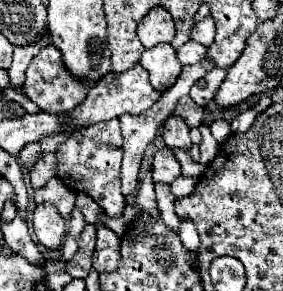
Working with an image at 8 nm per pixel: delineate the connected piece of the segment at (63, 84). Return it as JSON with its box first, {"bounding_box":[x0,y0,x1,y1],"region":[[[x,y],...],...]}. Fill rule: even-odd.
{"bounding_box":[25,44,89,116],"region":[[[49,44],[47,48],[43,48],[29,64],[27,68],[27,78],[25,78],[25,92],[27,96],[47,114],[53,114],[53,116],[61,116],[69,110],[73,110],[75,106],[79,106],[85,98],[87,98],[87,92],[89,92],[89,82],[87,80],[77,80],[69,70],[67,66],[63,64],[63,56],[59,52],[57,46]]]}

